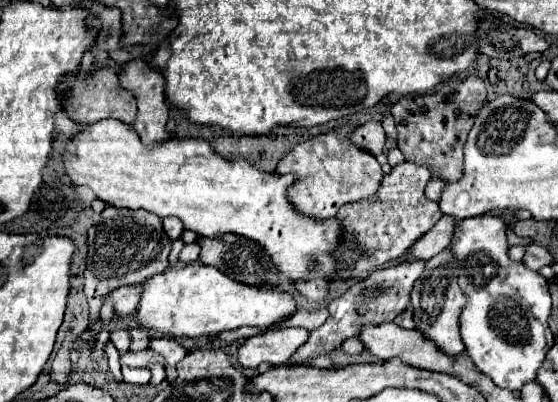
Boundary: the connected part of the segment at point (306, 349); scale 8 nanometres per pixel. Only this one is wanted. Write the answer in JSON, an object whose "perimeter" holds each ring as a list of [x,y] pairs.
{"perimeter":[[[420,261],[400,263],[396,267],[378,269],[364,281],[356,281],[344,295],[330,301],[330,305],[328,305],[330,317],[326,319],[326,323],[322,327],[314,329],[310,333],[310,339],[290,357],[290,365],[302,365],[316,355],[326,355],[326,353],[332,353],[334,349],[340,349],[342,341],[348,337],[358,337],[360,327],[364,327],[364,325],[380,325],[380,323],[392,321],[410,303],[410,291],[422,271],[424,271],[424,263],[420,263]]]}

